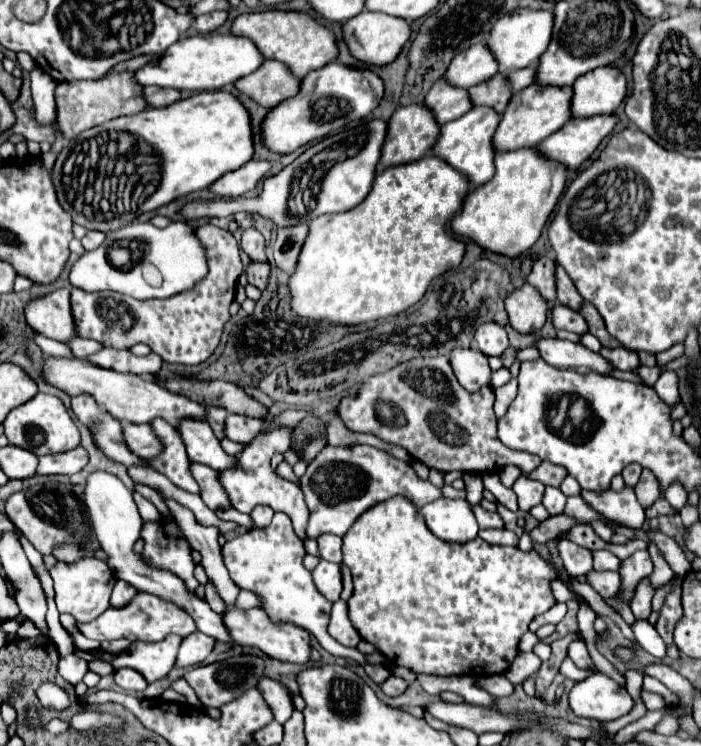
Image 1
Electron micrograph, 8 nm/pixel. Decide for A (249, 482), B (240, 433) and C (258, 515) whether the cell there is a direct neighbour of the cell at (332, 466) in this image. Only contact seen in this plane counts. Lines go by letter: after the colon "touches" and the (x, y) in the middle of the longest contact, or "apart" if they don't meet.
A: touches (307, 508)
B: apart
C: apart

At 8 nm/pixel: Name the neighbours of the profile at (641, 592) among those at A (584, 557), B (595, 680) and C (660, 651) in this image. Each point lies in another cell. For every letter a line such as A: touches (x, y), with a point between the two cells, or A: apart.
A: apart
B: apart
C: touches (641, 617)

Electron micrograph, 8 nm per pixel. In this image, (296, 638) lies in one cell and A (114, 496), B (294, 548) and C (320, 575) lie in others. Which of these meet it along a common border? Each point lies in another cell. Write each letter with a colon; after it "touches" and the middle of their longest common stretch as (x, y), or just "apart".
A: touches (227, 631)
B: touches (284, 621)
C: apart

